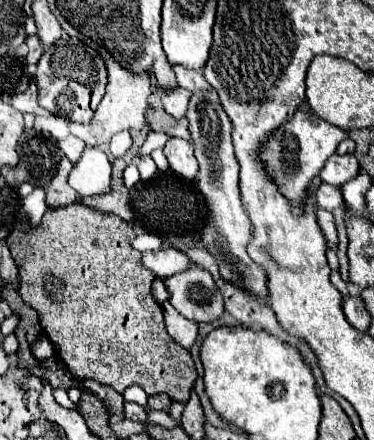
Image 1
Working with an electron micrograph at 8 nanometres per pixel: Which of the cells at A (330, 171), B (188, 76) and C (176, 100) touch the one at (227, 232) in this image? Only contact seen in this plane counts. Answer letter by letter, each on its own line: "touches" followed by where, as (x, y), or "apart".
A: apart
B: touches (201, 90)
C: touches (187, 104)

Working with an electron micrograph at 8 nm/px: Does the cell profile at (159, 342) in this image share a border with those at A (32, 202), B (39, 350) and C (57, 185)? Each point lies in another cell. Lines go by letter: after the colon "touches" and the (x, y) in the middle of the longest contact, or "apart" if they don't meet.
A: touches (38, 222)
B: touches (50, 341)
C: touches (65, 205)

